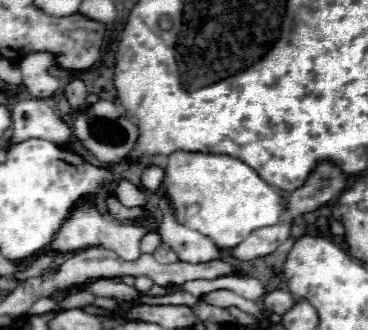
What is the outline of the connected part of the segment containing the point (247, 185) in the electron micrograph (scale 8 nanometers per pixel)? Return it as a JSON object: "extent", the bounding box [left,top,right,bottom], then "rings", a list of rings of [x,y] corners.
{"extent":[166,152,282,250],"rings":[[[172,152],[166,164],[166,194],[174,206],[176,220],[192,230],[202,232],[212,238],[220,248],[230,250],[238,246],[252,230],[278,224],[282,214],[282,196],[276,188],[266,184],[248,164],[238,158],[224,154],[204,154],[204,152]]]}

